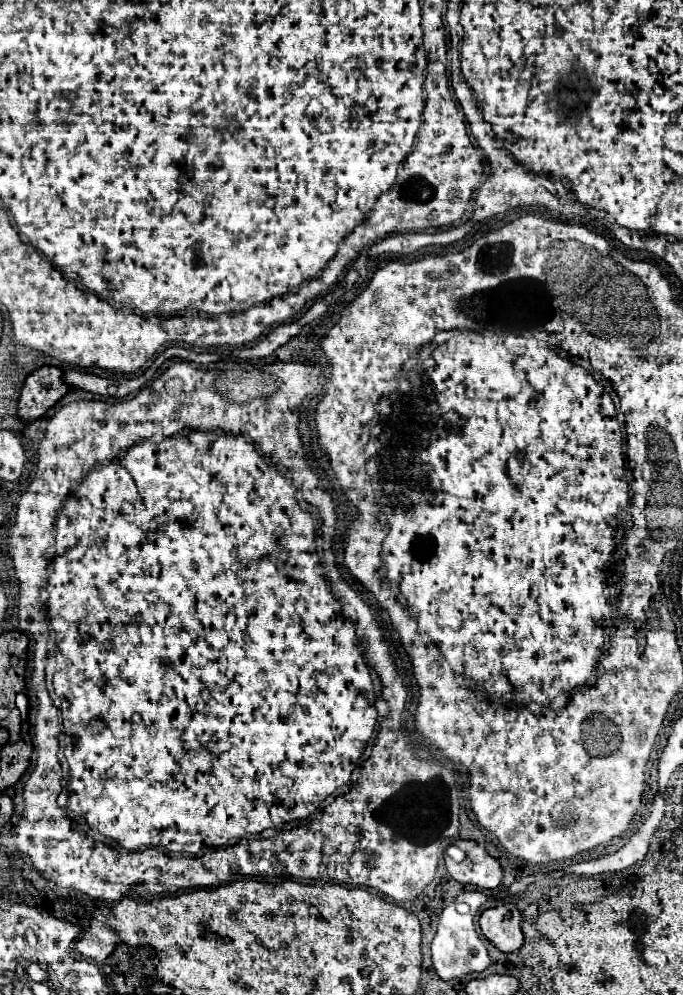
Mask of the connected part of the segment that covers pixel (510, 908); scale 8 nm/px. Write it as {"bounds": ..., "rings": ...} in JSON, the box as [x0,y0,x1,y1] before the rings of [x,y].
{"bounds":[480,903,522,953],"rings":[[[504,903],[486,909],[480,915],[480,929],[488,941],[492,941],[500,951],[510,953],[522,947],[522,913],[514,903]]]}

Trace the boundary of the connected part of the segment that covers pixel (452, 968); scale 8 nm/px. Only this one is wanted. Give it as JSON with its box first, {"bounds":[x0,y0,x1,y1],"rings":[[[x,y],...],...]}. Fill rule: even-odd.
{"bounds":[432,891,490,979],"rings":[[[462,891],[442,913],[438,921],[438,931],[432,939],[432,963],[440,979],[462,979],[464,975],[472,971],[484,971],[490,965],[488,951],[484,943],[480,941],[476,927],[474,927],[474,915],[476,911],[486,905],[488,897],[482,891]]]}

